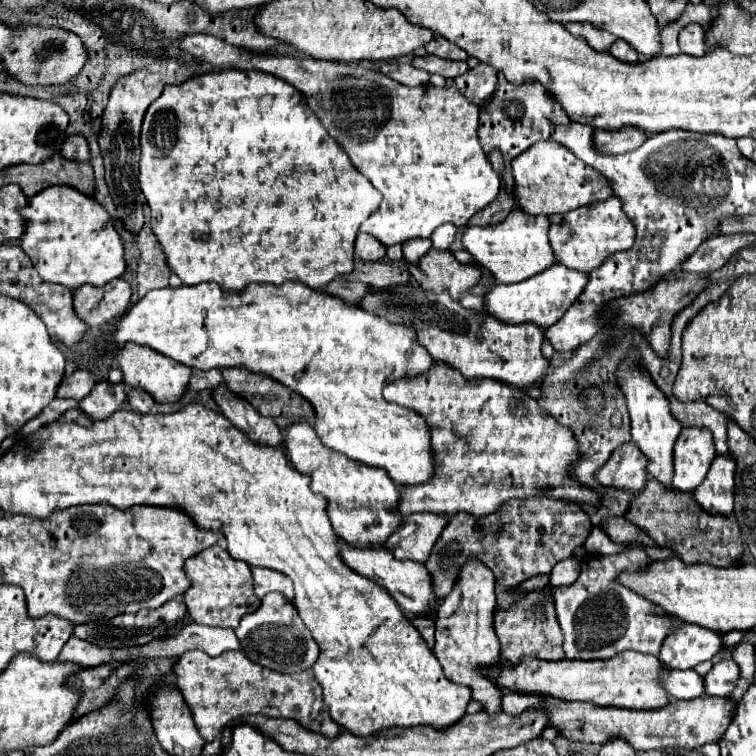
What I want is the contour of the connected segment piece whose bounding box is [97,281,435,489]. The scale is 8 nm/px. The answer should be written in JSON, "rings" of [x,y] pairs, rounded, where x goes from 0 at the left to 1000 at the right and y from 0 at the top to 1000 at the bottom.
{"rings":[[[380,372],[369,380],[332,374],[327,382],[311,388],[300,388],[284,374],[205,382],[160,419],[149,446],[128,448],[131,456],[139,456],[142,451],[149,451],[155,459],[165,451],[194,456],[208,467],[266,491],[284,485],[324,485],[335,493],[351,493],[385,517],[401,522],[414,536],[414,567],[427,589],[464,604],[467,610],[509,620],[525,647],[552,644],[575,631],[575,604],[567,573],[570,565],[565,562],[565,554],[546,541],[512,533],[504,522],[507,512],[515,505],[563,493],[573,483],[573,472],[549,451],[546,435],[515,430],[470,403],[459,403],[448,393],[406,382],[406,377],[396,372]]]}

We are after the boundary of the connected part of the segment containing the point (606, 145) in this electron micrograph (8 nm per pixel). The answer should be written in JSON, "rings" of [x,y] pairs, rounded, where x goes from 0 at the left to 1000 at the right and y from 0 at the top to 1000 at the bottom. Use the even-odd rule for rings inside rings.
{"rings":[[[790,171],[784,176],[784,192],[792,202],[803,202],[803,205],[824,205],[832,200],[840,200],[843,194],[848,194],[853,189],[853,176],[848,171],[816,171],[816,173],[798,173]]]}

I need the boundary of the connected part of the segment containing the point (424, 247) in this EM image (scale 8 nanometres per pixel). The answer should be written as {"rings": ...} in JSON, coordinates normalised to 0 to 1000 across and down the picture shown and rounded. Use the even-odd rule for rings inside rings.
{"rings":[[[549,316],[549,319],[538,319],[538,324],[533,324],[533,337],[541,348],[549,348],[567,329],[570,329],[570,316]]]}

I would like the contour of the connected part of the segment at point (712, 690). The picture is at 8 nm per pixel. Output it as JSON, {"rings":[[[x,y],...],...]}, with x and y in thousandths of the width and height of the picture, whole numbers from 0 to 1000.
{"rings":[[[959,872],[943,880],[943,885],[933,893],[933,917],[964,922],[978,901],[978,882],[970,872]]]}

